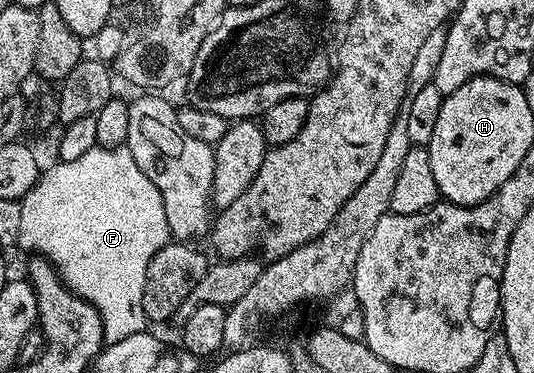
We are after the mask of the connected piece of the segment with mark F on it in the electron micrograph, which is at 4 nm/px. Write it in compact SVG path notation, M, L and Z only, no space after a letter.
M126 145L116 146L113 150L96 148L85 152L85 156L80 156L77 160L69 160L68 162L56 161L54 165L55 167L52 170L44 169L40 173L35 187L20 201L21 226L18 245L31 250L27 252L34 252L36 255L42 256L47 261L52 262L55 265L55 269L59 271L59 274L63 278L63 283L77 297L83 298L86 302L92 302L95 305L97 312L101 316L104 343L125 340L125 336L133 336L137 332L147 330L149 323L145 316L145 308L143 307L143 289L145 288L145 280L147 279L149 260L161 247L168 245L169 239L172 237L170 228L166 224L165 208L162 206L161 192L154 186L153 181L149 180L148 176L145 176L143 172L138 170L138 166L134 163L133 156L127 150Z

